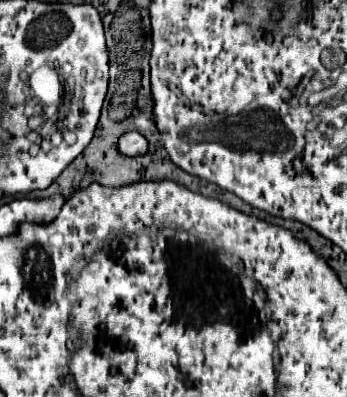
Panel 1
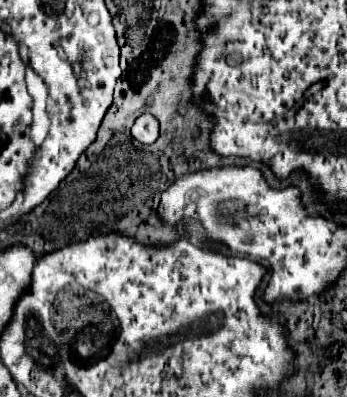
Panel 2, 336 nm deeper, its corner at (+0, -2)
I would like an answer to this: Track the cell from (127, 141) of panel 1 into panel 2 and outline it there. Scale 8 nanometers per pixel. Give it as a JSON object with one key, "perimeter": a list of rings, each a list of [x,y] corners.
{"perimeter":[[[142,114],[132,126],[132,136],[142,144],[154,144],[158,140],[158,120],[152,114]]]}

